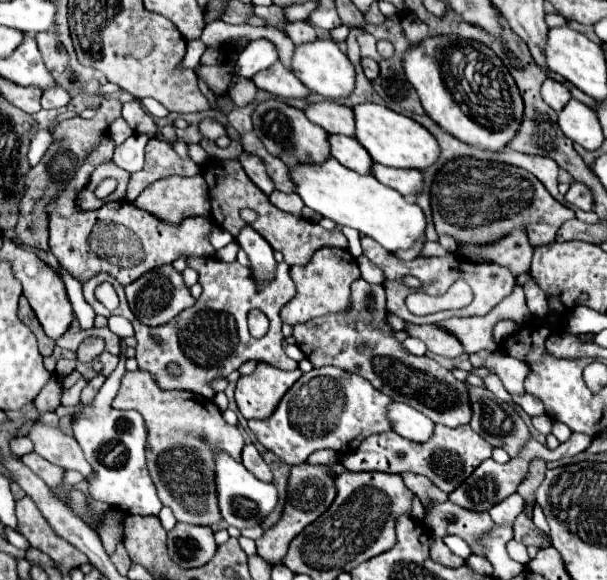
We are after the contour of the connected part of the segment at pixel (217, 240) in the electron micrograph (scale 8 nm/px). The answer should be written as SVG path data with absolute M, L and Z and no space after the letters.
M215 226L215 228L213 228L211 244L213 244L213 248L215 248L215 250L219 250L219 248L227 246L231 240L233 240L233 236L231 236L227 230L223 230L223 228L219 228L219 226Z

